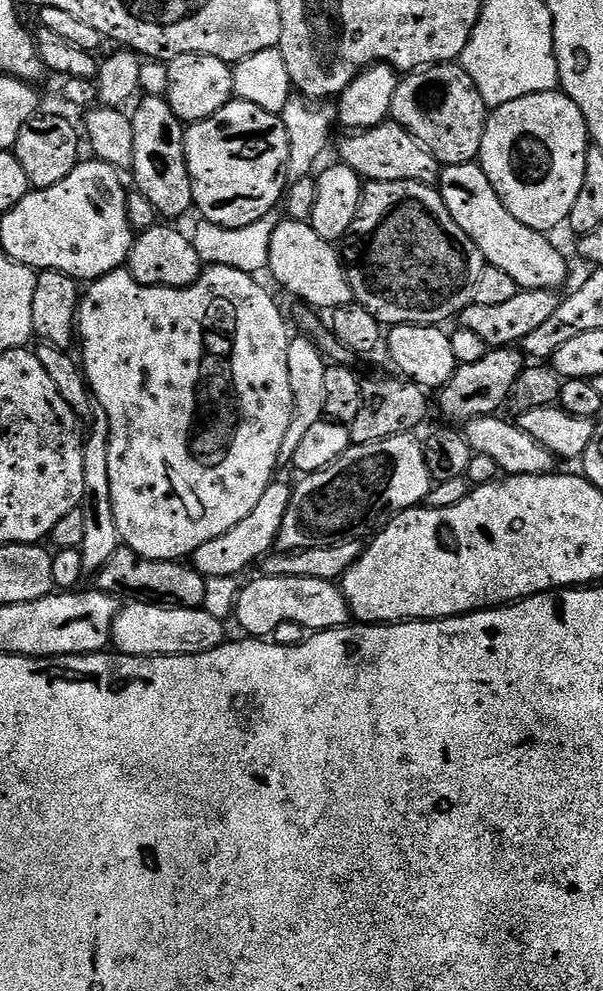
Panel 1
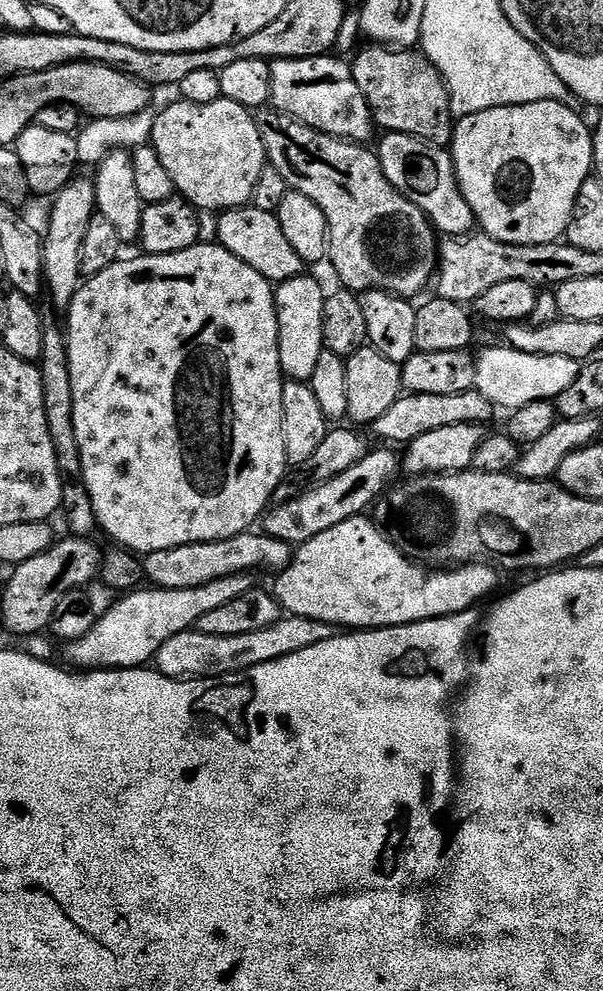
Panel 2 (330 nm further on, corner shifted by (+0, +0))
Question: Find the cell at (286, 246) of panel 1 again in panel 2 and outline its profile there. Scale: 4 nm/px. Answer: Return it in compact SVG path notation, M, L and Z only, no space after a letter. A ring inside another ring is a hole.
M251 206L229 208L219 213L217 222L217 241L234 258L242 258L250 270L258 270L262 278L271 280L273 285L285 284L295 276L305 271L306 265L302 258L290 247L286 234L282 234L282 226L278 222L275 212L258 210Z

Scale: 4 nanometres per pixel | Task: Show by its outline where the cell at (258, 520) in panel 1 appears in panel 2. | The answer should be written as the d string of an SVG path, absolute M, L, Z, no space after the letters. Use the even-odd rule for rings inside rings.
M380 446L377 452L376 449L369 451L368 456L362 458L358 466L350 466L346 474L338 474L338 478L330 478L330 482L301 491L299 496L284 504L269 507L262 517L264 535L299 546L310 542L310 538L318 538L318 534L330 530L330 526L338 526L338 522L346 522L350 518L367 513L367 508L375 502L376 495L389 487L388 480L397 479L395 476L396 468L398 472L398 456L391 451L395 452L388 446Z

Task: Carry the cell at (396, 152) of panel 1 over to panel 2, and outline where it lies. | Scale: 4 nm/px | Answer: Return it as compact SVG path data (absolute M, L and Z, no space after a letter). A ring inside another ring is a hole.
M335 55L271 61L270 90L271 107L291 116L295 123L349 142L368 142L372 136L374 121L370 106L354 82L351 67Z

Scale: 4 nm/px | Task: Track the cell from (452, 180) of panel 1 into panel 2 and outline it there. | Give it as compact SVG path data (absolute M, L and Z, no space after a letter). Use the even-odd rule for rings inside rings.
M390 132L381 137L378 155L382 174L386 174L390 186L410 198L410 202L414 202L414 206L428 216L437 233L445 237L469 235L477 227L476 215L474 210L470 210L470 202L466 202L456 181L451 151L439 144L431 144L429 140L401 132Z

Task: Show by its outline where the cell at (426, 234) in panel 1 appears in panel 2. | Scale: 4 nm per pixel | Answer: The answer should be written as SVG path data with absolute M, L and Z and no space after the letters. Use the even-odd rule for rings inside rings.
M260 110L255 113L254 119L258 126L258 134L262 134L264 155L267 163L272 164L274 170L278 170L278 174L282 174L282 178L286 178L286 182L291 191L306 194L306 198L318 202L318 207L322 210L322 214L326 214L326 222L328 223L327 259L329 261L332 260L332 268L336 271L337 278L344 283L341 285L343 285L347 291L357 294L362 292L390 292L394 296L416 298L416 295L418 295L431 280L433 283L434 277L438 272L438 233L436 229L432 227L432 222L428 219L428 216L422 214L422 210L418 210L418 206L414 206L414 202L410 202L410 198L406 198L397 188L390 186L386 174L382 174L379 155L377 155L373 149L371 152L368 146L365 146L363 143L340 140L336 136L328 136L324 132L316 132L304 124L295 123L291 116L286 116L283 112Z

